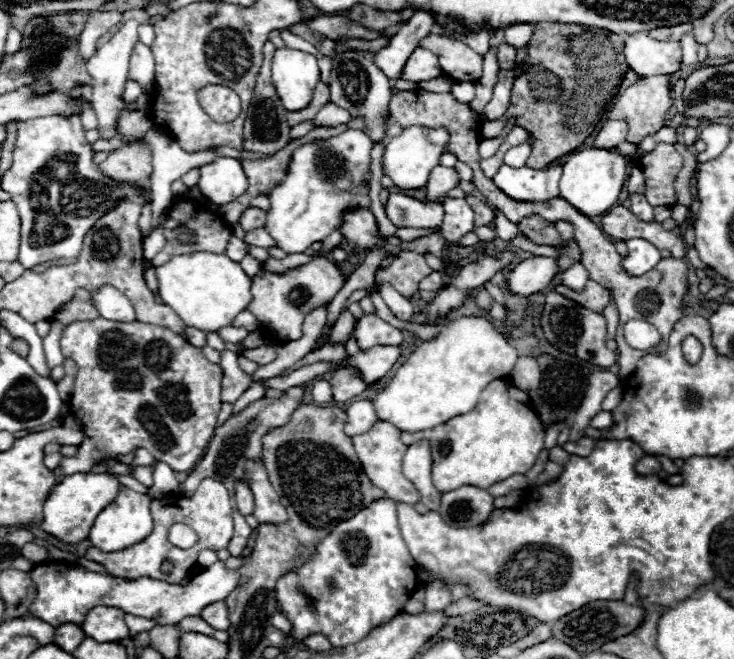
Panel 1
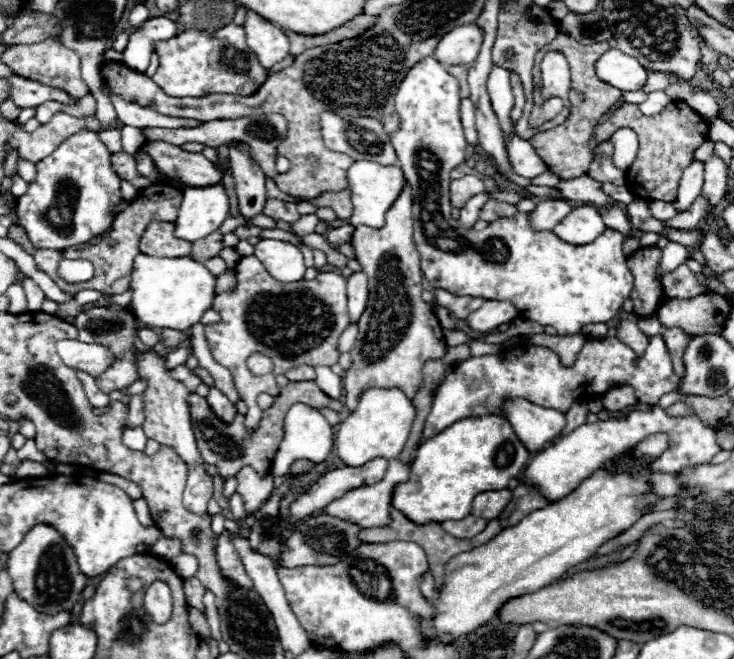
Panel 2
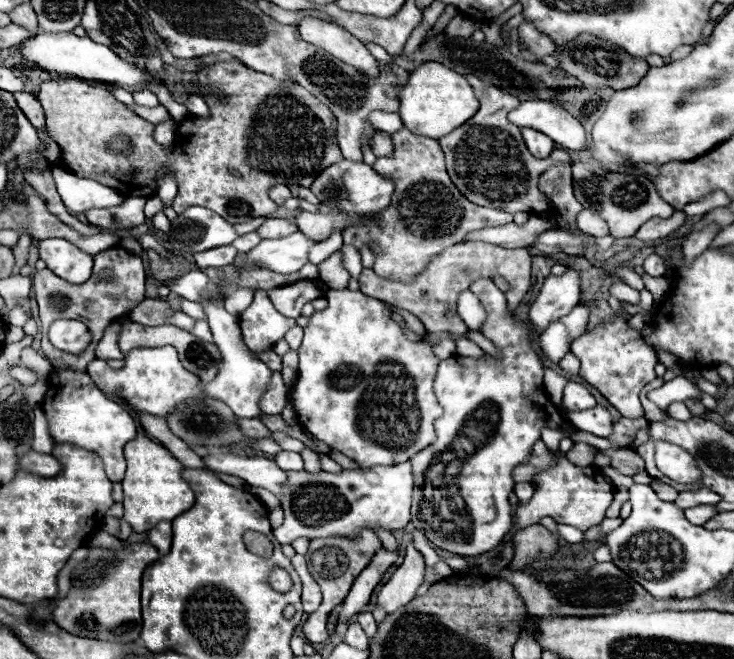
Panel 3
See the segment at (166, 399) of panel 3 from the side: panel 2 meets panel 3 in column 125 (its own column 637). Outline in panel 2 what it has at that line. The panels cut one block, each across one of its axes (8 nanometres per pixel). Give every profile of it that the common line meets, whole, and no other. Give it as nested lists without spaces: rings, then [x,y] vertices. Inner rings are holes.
[[[662,334],[652,336],[646,352],[638,358],[632,348],[618,342],[616,338],[604,340],[588,340],[584,342],[576,362],[572,368],[562,368],[560,356],[544,346],[518,346],[510,352],[498,356],[472,356],[460,364],[456,364],[438,386],[430,416],[424,424],[424,438],[440,434],[450,424],[482,414],[502,414],[502,398],[520,396],[538,406],[554,408],[560,412],[568,412],[572,402],[580,398],[590,398],[606,392],[612,384],[630,384],[636,392],[638,402],[642,404],[658,404],[662,394],[676,390],[680,378],[674,374],[672,360],[668,348],[664,346]]]

